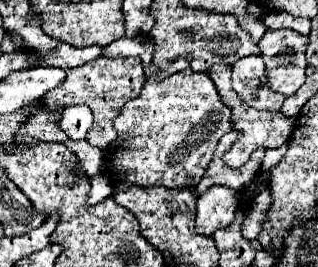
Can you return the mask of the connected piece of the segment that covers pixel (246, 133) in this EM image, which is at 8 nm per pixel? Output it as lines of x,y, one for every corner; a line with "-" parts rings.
212,66
212,70
208,72
208,76
212,78
212,82
216,84
216,90
218,90
218,96
220,100
232,110
232,130
238,132
238,140
232,144
232,148
226,152
224,156
224,162
228,162
228,166
232,168
238,168
242,164
248,162
250,154
258,148
278,148
282,146
284,142
288,142
290,134
292,134
292,120
288,116
284,116
282,112
260,112
256,108
250,108
248,104
240,102
240,96
232,90
232,82
230,82
230,70
224,68
224,66

